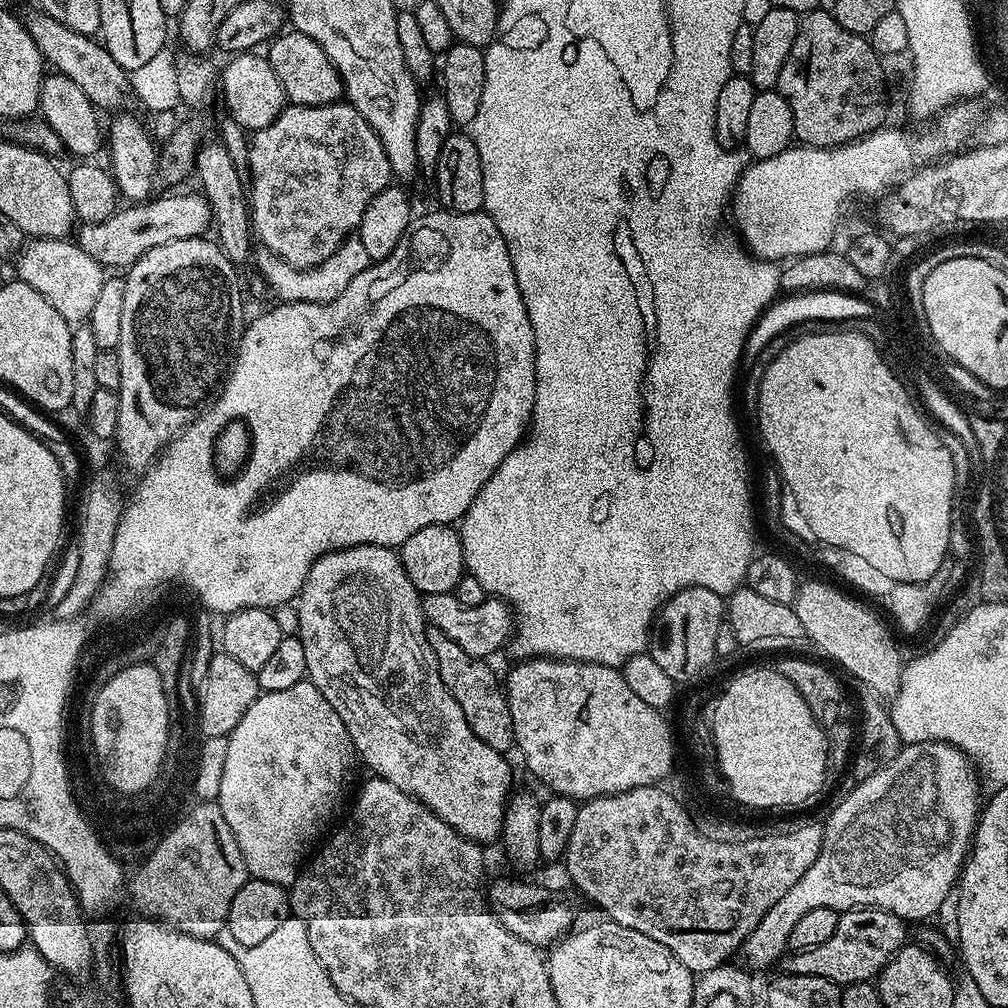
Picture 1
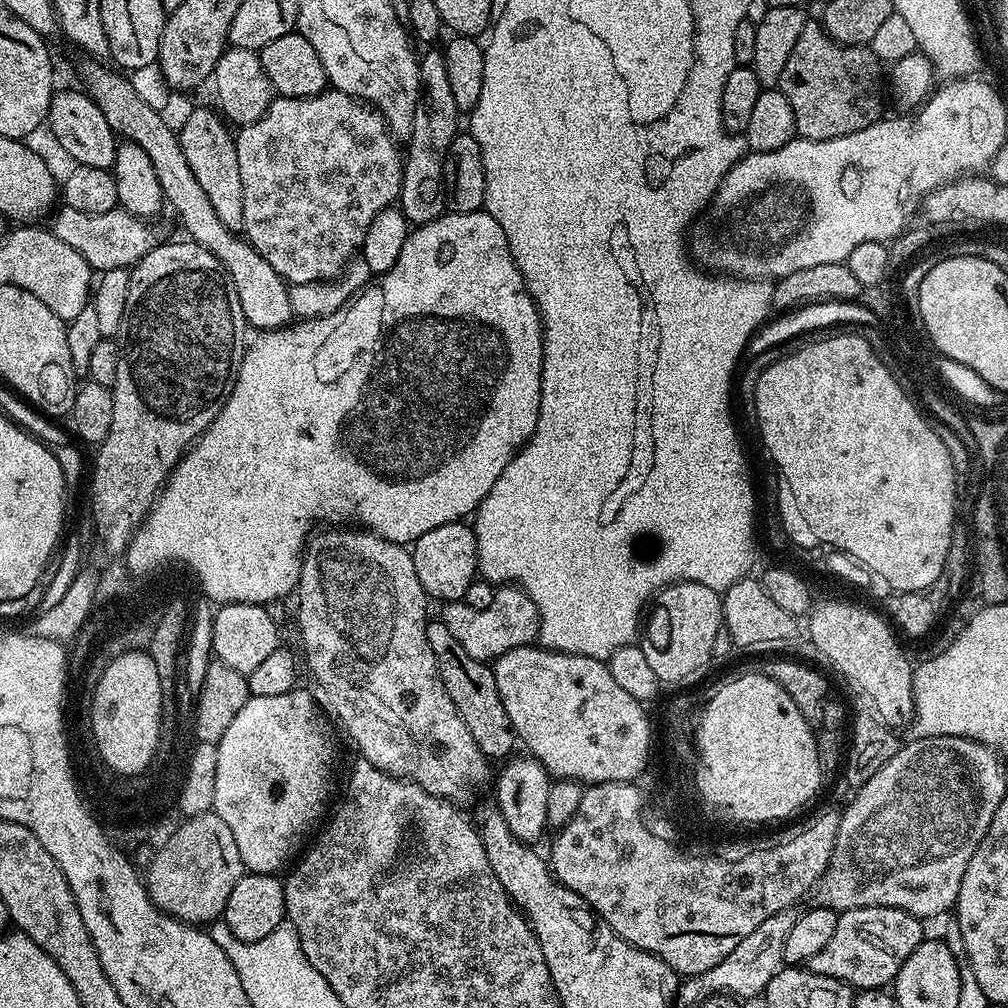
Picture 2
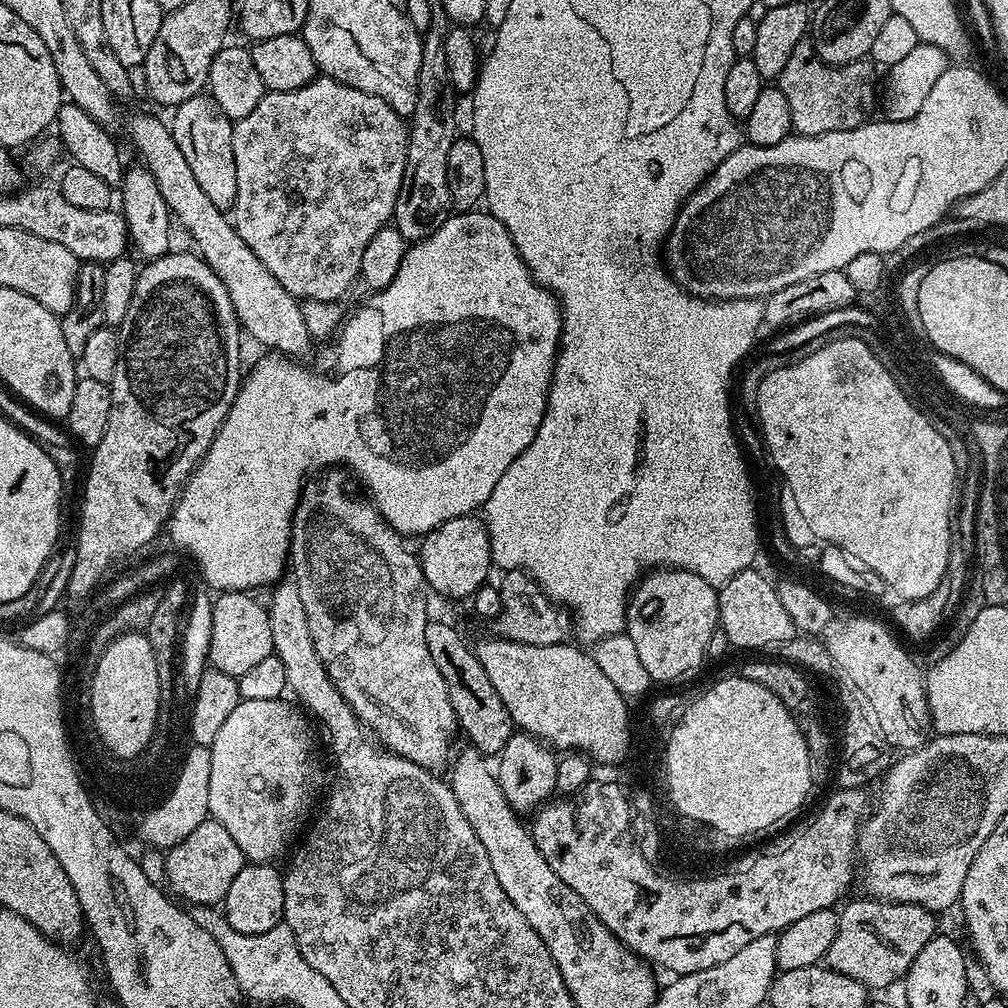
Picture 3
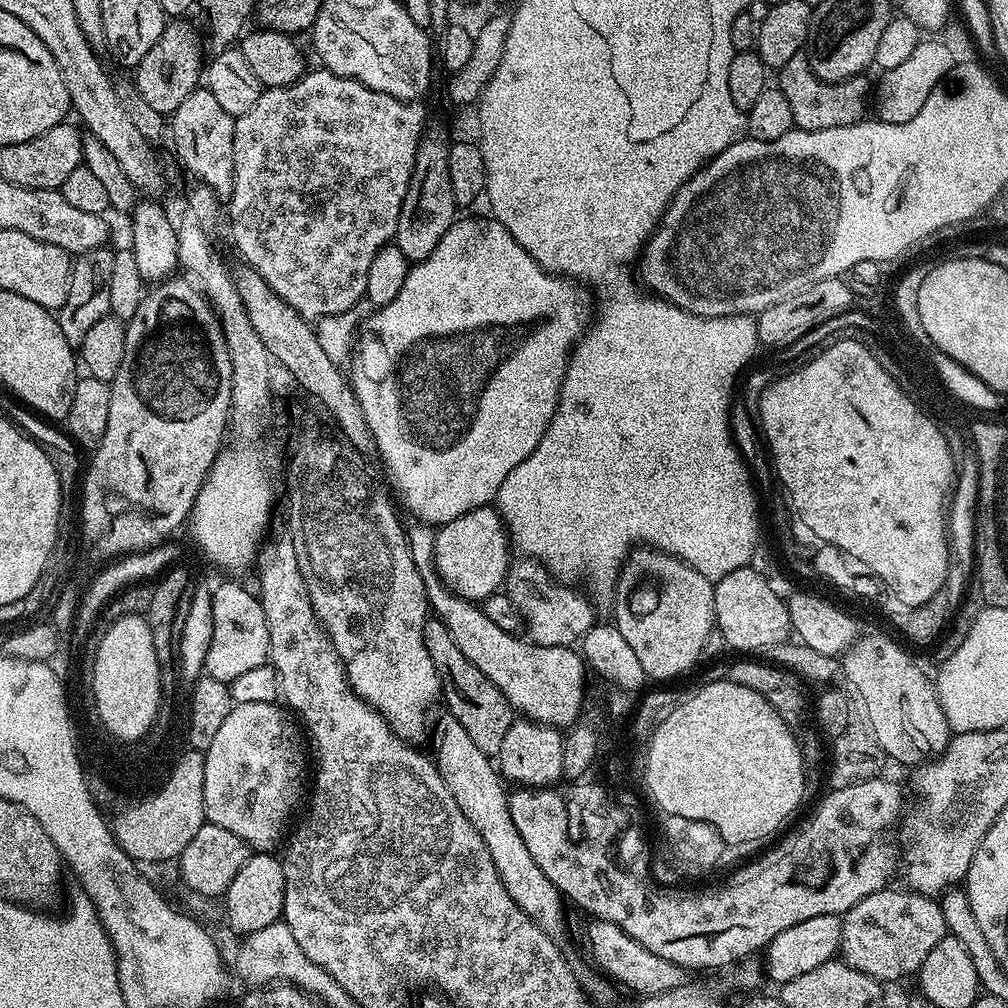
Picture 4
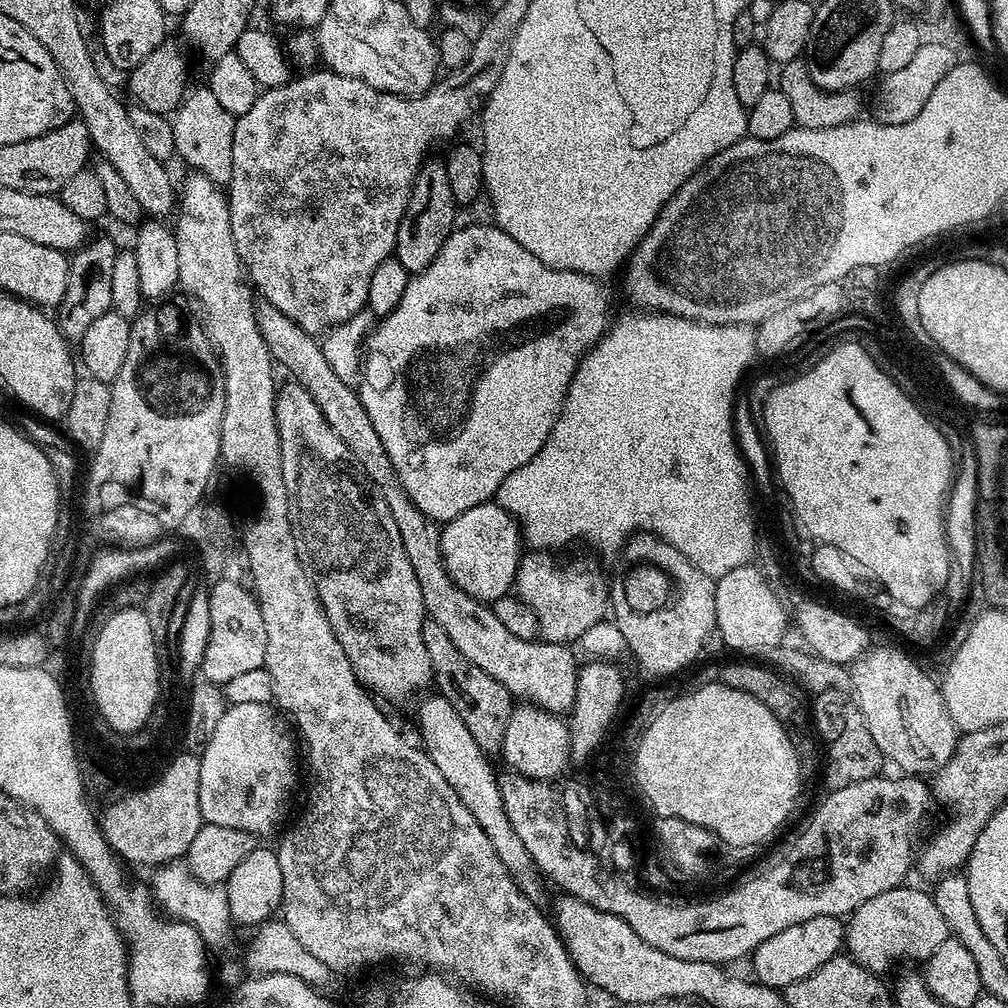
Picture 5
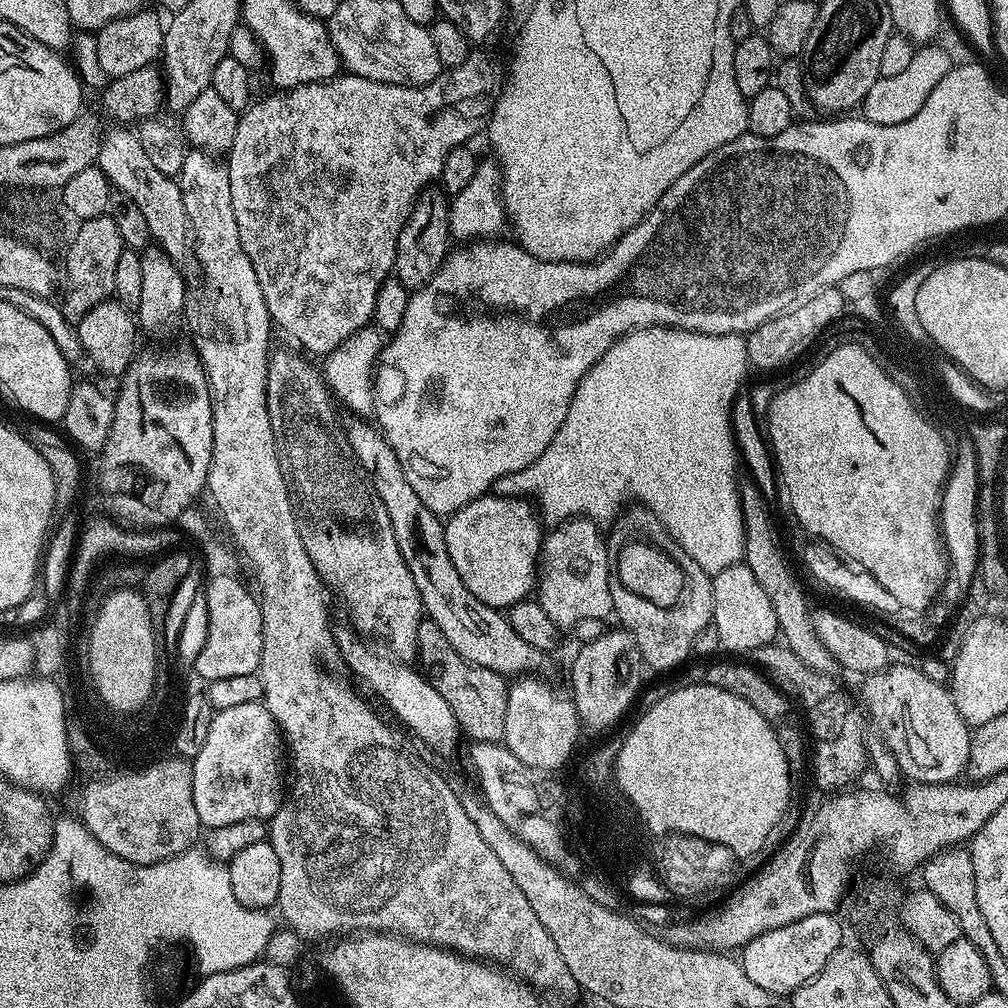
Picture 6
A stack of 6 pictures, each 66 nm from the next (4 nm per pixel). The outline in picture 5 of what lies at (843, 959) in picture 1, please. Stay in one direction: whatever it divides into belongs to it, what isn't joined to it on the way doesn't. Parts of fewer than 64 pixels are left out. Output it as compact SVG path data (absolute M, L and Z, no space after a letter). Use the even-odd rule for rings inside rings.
M908 887L886 890L878 894L878 898L862 902L862 906L858 906L847 917L847 955L857 960L867 972L891 973L901 962L926 962L930 954L942 946L942 942L950 939L946 918L942 918L934 898L920 888Z

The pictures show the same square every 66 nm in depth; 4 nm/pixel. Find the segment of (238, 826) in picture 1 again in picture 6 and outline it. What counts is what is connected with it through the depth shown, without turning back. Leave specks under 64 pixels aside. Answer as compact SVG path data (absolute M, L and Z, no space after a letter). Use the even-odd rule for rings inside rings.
M260 702L216 712L208 727L206 742L202 742L202 750L198 750L191 766L194 810L198 810L200 823L208 830L230 826L230 822L271 821L286 795L286 741L276 719Z

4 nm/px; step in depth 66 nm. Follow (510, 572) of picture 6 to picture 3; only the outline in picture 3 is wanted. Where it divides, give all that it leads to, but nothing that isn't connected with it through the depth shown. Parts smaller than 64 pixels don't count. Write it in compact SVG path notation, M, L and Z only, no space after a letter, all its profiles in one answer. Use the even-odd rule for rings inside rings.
M479 515L450 518L419 541L420 569L429 589L452 600L464 600L476 595L477 590L489 583L488 571L493 571L492 547L488 537L488 525Z

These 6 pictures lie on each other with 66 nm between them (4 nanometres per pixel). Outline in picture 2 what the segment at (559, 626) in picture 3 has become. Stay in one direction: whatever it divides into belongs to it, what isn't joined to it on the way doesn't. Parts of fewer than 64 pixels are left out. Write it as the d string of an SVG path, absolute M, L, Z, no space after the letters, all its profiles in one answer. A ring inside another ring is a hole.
M500 586L495 589L496 597L486 610L474 610L463 602L448 602L443 605L442 619L446 630L466 646L470 658L495 662L499 656L515 648L529 647L540 634L540 611L538 606L519 586Z

